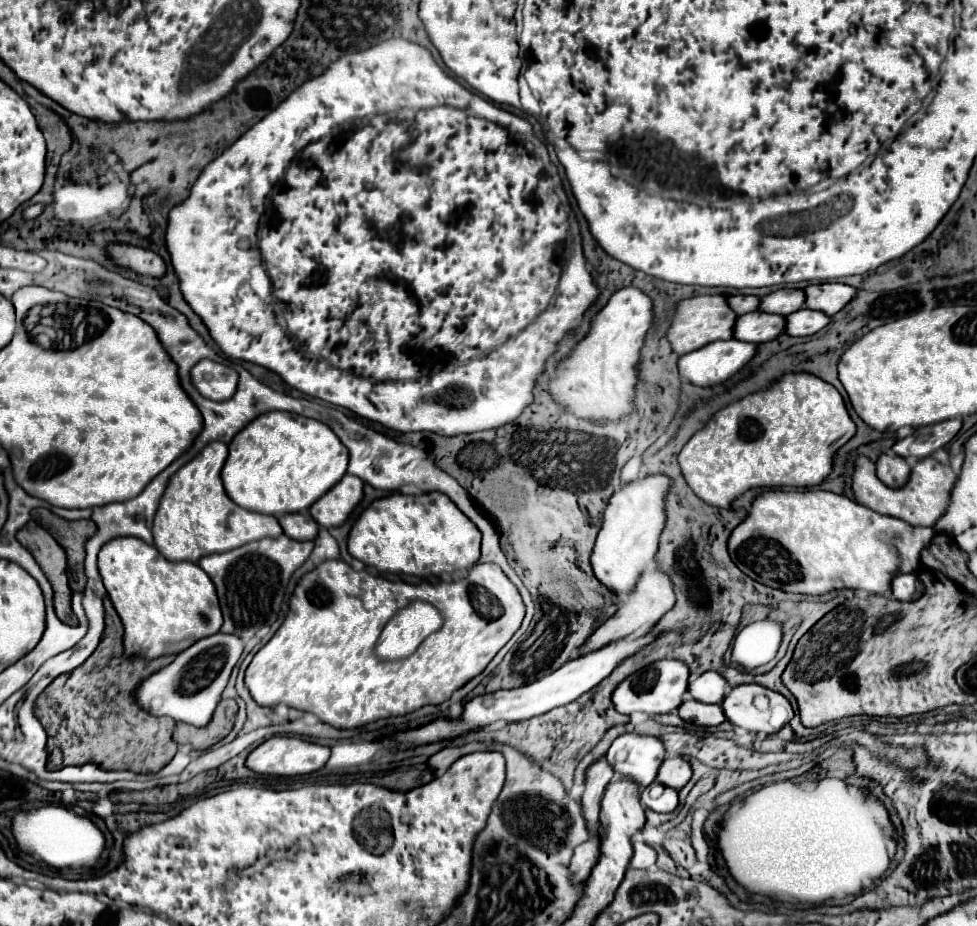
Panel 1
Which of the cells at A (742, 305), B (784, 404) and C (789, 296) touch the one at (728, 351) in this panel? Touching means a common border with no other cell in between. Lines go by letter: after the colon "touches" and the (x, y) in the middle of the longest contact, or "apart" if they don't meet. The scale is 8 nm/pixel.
A: apart
B: apart
C: apart

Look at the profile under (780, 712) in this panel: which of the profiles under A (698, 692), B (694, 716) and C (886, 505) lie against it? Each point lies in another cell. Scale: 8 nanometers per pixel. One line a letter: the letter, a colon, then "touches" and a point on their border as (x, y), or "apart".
A: touches (725, 696)
B: touches (723, 712)
C: apart

